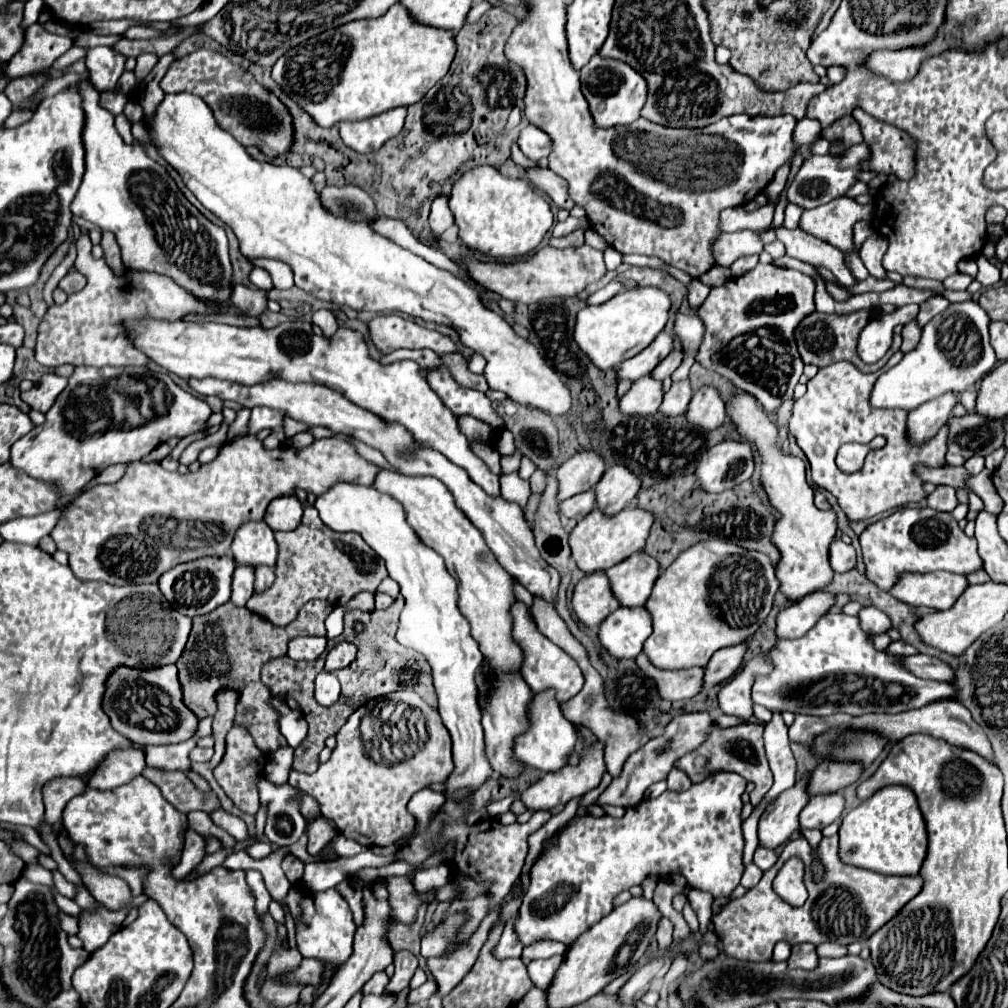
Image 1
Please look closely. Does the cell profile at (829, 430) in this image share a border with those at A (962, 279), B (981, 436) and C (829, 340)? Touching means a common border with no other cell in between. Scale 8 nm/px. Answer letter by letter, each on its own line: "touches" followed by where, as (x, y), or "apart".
A: apart
B: touches (946, 443)
C: touches (854, 365)

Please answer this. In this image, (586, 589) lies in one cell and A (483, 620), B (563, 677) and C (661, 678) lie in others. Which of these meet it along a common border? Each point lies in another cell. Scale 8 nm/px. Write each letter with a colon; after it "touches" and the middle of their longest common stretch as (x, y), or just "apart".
A: apart
B: apart
C: apart

